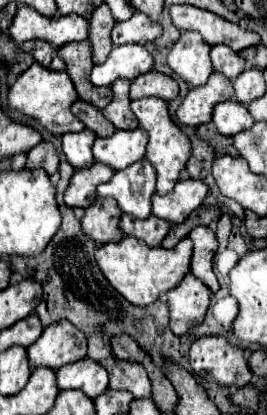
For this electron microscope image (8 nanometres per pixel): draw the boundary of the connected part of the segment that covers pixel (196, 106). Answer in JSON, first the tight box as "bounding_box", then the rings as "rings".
{"bounding_box":[178,72,232,126],"rings":[[[212,72],[204,86],[196,86],[188,92],[178,108],[178,120],[186,126],[200,126],[212,120],[212,110],[218,102],[232,98],[232,82],[220,74]]]}

